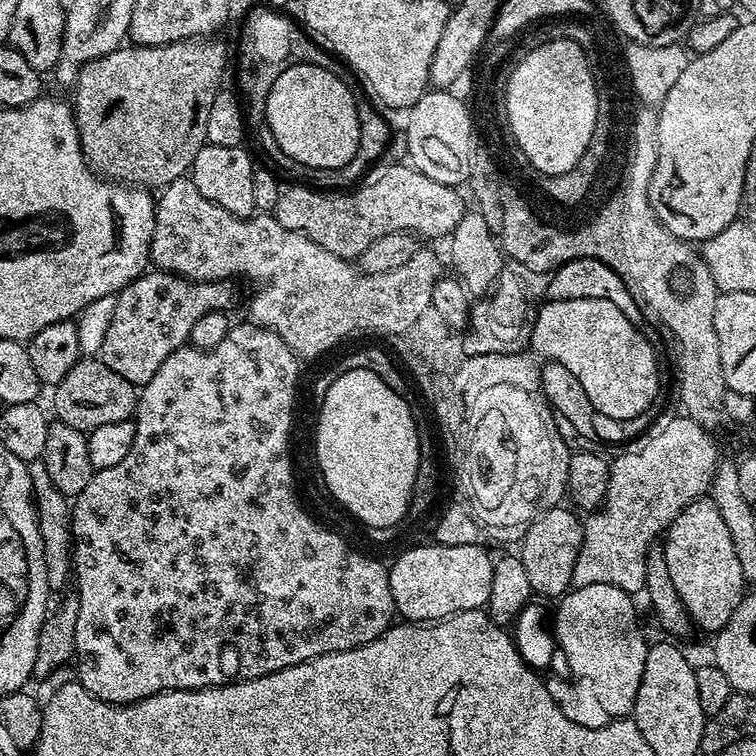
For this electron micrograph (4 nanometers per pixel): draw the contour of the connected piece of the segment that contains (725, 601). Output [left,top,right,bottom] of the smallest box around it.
[662,498,746,634]

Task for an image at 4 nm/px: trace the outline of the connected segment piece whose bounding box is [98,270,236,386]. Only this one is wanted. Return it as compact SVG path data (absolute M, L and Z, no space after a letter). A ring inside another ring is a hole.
M159 270L145 271L137 280L131 280L125 288L121 288L116 296L114 318L110 318L110 327L106 329L106 342L102 342L102 350L98 354L114 374L122 374L126 382L143 386L158 374L158 366L174 354L174 350L188 344L190 330L194 330L194 322L202 318L202 314L222 312L231 309L236 300L236 288L232 280L190 280L183 276L174 276L171 272Z

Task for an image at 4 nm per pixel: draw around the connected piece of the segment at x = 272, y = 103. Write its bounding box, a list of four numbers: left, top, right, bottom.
[264,64,360,167]

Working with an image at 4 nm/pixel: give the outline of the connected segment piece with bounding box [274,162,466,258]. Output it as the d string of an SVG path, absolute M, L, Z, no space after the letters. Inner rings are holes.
M377 163L364 173L362 179L351 190L317 190L307 186L285 187L278 198L275 210L276 220L286 230L294 230L306 238L313 240L318 246L330 250L330 254L338 254L345 258L358 258L370 246L370 242L378 242L382 234L395 232L415 232L417 237L452 235L458 222L466 213L464 200L451 184L434 182L434 178L426 178L416 168L404 164Z

